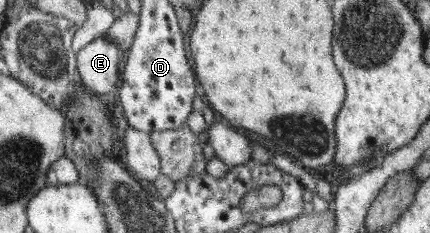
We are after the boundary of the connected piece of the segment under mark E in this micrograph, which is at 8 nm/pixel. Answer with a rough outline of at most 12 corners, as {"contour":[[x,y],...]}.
{"contour":[[107,37],[78,52],[82,84],[111,93],[123,52]]}

